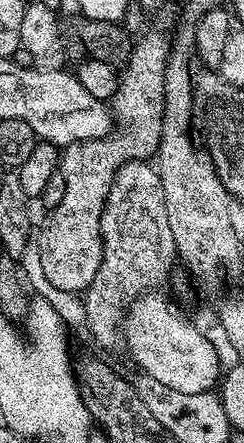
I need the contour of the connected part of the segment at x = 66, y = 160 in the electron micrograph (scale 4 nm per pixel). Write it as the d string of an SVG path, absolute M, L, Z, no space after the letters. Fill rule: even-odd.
M151 31L144 39L136 38L131 48L131 57L125 64L128 71L118 76L115 96L109 101L109 108L117 124L113 133L107 134L103 139L77 141L62 148L58 174L65 177L65 194L61 197L61 205L46 212L47 220L44 221L43 228L40 231L38 228L37 231L39 267L43 270L48 285L56 287L59 291L86 292L93 277L97 277L97 269L103 256L103 238L99 232L101 213L105 209L113 177L121 169L121 165L150 160L159 150L161 125L165 113L165 69L170 52L171 39L168 36Z

